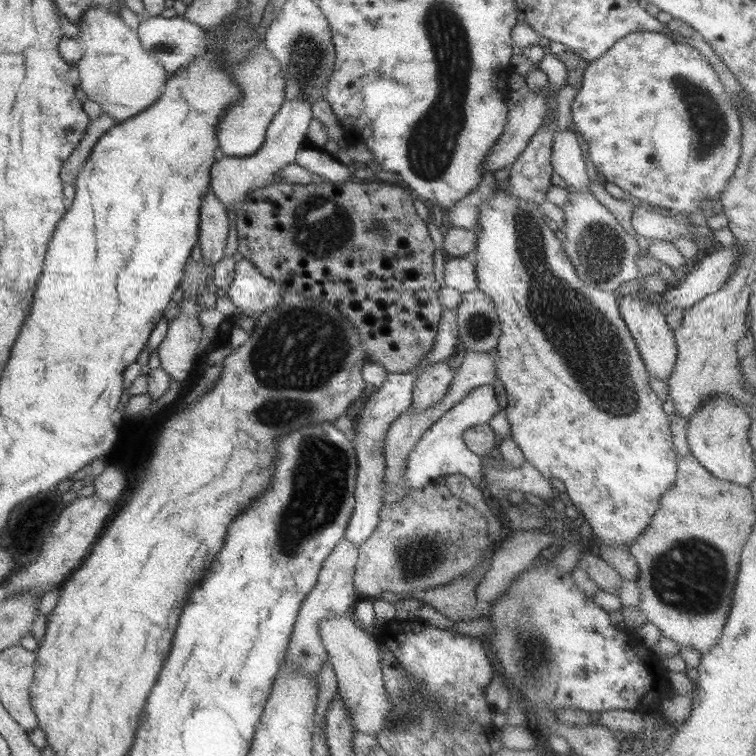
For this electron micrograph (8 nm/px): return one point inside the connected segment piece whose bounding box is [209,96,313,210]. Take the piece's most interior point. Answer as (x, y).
(232, 179)

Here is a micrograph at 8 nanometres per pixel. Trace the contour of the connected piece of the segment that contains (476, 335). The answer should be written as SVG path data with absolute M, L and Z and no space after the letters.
M476 288L467 293L461 293L461 301L455 308L458 317L458 338L464 343L464 348L470 352L490 352L498 347L498 340L502 337L502 326L494 301Z

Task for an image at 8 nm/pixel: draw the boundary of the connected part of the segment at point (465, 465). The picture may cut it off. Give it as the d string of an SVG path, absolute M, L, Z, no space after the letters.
M484 385L472 389L462 402L450 408L444 416L440 417L417 442L414 450L411 450L408 461L406 462L406 478L407 489L418 490L428 484L434 484L439 477L448 476L448 474L464 474L466 478L472 481L476 486L480 484L480 473L484 470L484 459L472 452L462 439L462 433L468 430L470 426L476 424L489 423L492 416L500 412L498 400L496 400L496 392L493 385Z

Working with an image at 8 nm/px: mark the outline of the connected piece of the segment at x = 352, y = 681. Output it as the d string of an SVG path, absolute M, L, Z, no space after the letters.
M348 615L324 619L319 624L319 633L337 676L337 694L343 698L345 711L355 730L375 736L378 731L393 727L391 722L387 722L391 702L384 688L379 650L374 637L368 631L360 629Z

